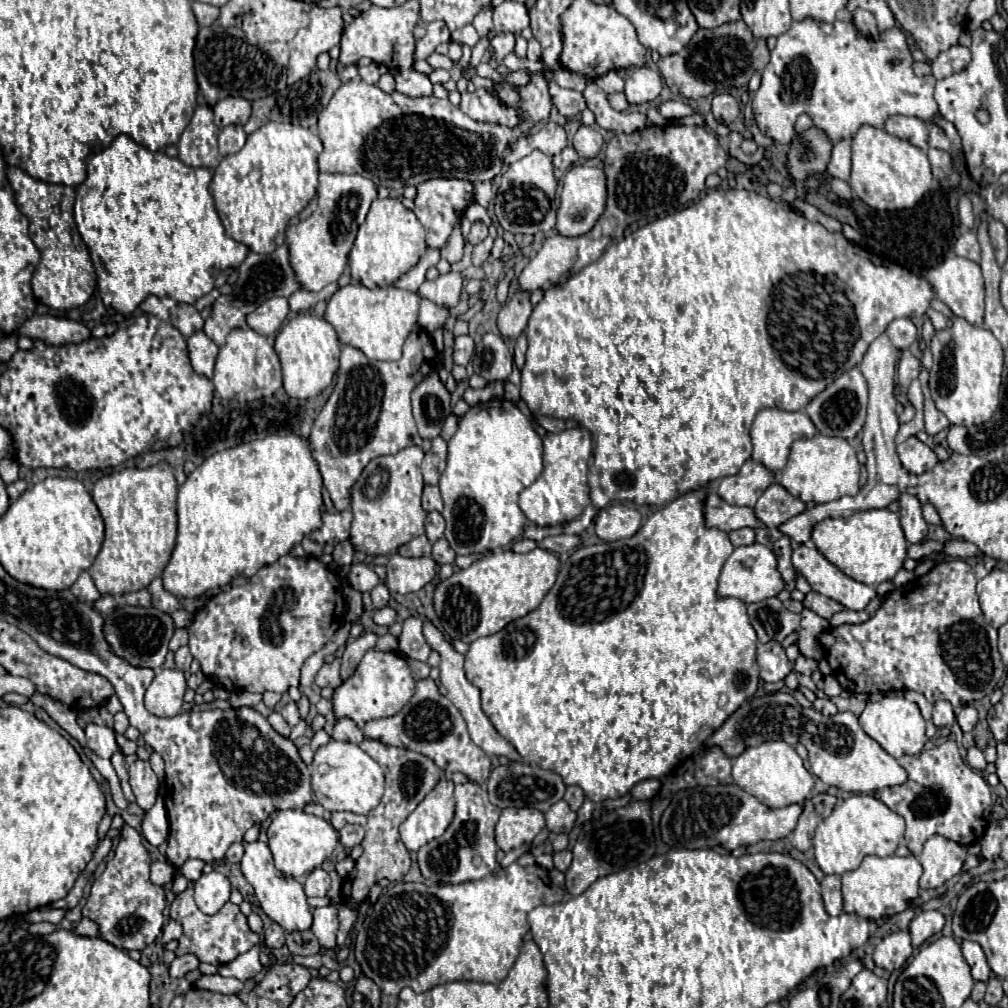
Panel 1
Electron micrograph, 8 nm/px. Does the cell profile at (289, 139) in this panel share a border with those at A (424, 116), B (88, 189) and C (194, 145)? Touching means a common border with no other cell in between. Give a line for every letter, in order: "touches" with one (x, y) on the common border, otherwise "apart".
A: touches (321, 151)
B: touches (220, 218)
C: touches (217, 165)

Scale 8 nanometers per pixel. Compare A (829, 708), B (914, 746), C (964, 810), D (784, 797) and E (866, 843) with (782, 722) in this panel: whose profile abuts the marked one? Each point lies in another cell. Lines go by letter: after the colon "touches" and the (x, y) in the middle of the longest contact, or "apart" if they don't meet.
A: touches (823, 714)
B: touches (875, 740)
C: touches (898, 784)
D: touches (764, 742)
E: touches (864, 793)

